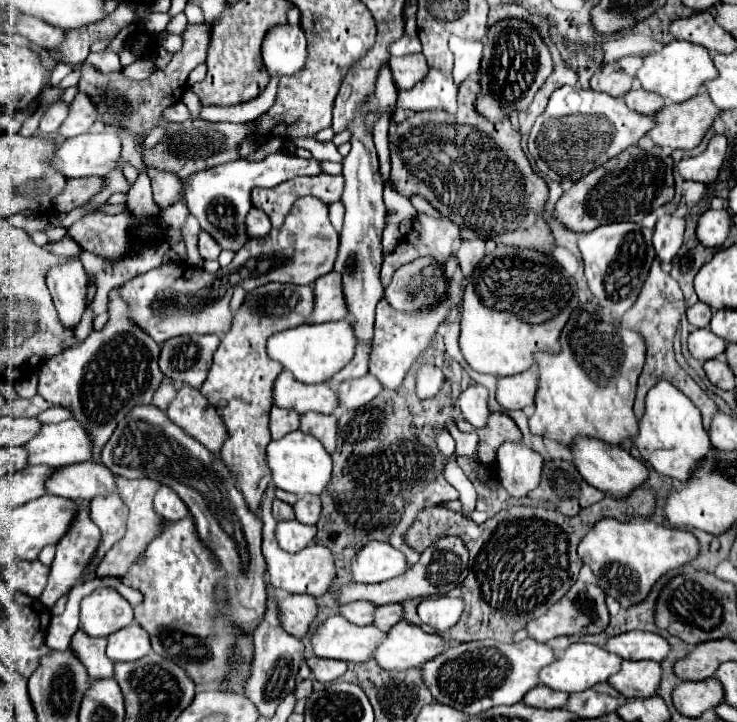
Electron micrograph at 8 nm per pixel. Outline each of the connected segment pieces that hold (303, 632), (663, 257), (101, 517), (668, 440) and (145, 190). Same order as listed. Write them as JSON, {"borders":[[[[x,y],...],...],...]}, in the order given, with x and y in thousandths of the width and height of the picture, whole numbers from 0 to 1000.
{"borders":[[[[389,823],[389,825],[381,825],[376,834],[379,834],[381,861],[387,873],[403,884],[417,881],[433,848],[427,828],[414,823]]],[[[900,296],[891,305],[889,324],[886,324],[886,341],[897,363],[910,363],[910,357],[919,352],[927,335],[927,321],[929,321],[929,302]]],[[[159,684],[151,687],[134,687],[123,693],[121,701],[121,715],[123,720],[134,729],[137,734],[137,756],[129,766],[118,785],[118,792],[106,809],[113,809],[118,803],[129,801],[129,789],[137,778],[137,773],[142,770],[142,765],[170,740],[170,723],[172,723],[172,701],[167,698],[167,693]]],[[[902,526],[891,529],[878,543],[875,573],[867,582],[867,601],[859,607],[859,618],[864,618],[872,637],[878,637],[894,657],[910,659],[921,668],[929,668],[935,651],[940,651],[940,645],[946,645],[946,640],[951,640],[951,634],[967,620],[946,562]]],[[[199,230],[191,233],[186,252],[180,255],[175,274],[172,274],[172,288],[180,299],[199,299],[199,302],[213,302],[216,299],[216,285],[208,280],[205,252],[199,242]]]]}

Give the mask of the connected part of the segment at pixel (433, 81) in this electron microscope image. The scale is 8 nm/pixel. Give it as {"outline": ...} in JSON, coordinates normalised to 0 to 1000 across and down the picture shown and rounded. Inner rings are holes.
{"outline":[[[582,97],[579,108],[571,111],[558,125],[544,125],[539,133],[539,141],[531,152],[539,152],[539,147],[560,155],[571,152],[620,152],[620,119],[612,105],[598,102],[596,97]]]}

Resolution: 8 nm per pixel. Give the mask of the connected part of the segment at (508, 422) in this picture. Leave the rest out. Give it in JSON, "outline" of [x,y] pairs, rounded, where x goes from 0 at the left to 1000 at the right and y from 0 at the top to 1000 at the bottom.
{"outline":[[[672,571],[664,576],[664,584],[658,593],[645,593],[634,582],[623,582],[620,593],[626,598],[647,598],[650,601],[650,637],[655,643],[672,643],[674,620],[682,612],[707,612],[707,596],[701,587],[680,571]]]}

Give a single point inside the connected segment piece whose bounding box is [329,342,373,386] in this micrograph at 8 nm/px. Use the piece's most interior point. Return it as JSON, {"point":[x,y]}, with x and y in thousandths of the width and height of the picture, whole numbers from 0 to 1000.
{"point":[487,506]}

